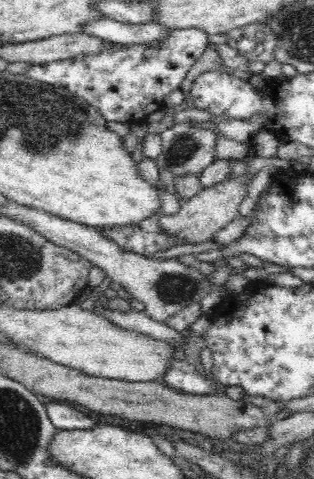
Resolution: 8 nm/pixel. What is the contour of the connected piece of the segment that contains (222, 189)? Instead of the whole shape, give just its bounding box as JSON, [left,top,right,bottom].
[160,174,248,243]

